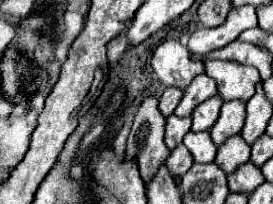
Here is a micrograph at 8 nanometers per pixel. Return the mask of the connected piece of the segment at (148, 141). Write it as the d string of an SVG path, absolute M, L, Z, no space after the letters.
M153 93L141 101L139 113L127 139L127 157L137 161L145 183L155 175L157 167L165 163L165 159L169 157L169 149L163 141L165 117L159 113L157 103L159 97Z

